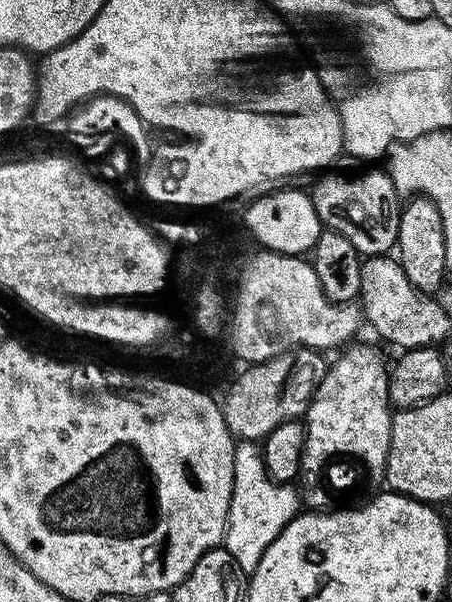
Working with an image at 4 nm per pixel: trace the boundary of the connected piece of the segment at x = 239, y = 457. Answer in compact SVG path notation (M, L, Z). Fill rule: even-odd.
M254 443L234 446L234 486L226 520L224 548L242 568L243 574L253 573L264 551L278 538L280 531L300 512L300 493L293 484L274 481L262 462L262 450Z

